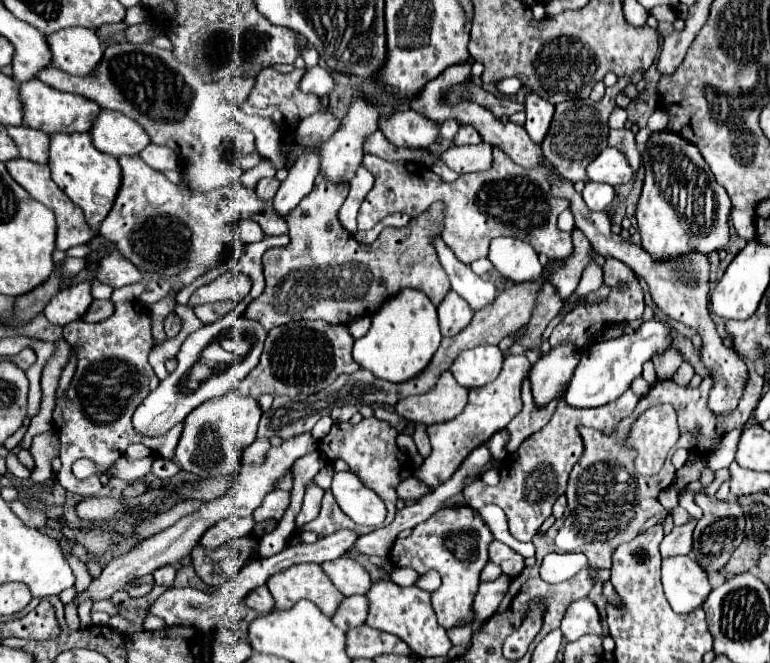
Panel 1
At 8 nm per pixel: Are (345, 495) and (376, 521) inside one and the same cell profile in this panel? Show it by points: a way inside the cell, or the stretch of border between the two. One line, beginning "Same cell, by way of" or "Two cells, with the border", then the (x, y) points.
Same cell, by way of (360, 511)

